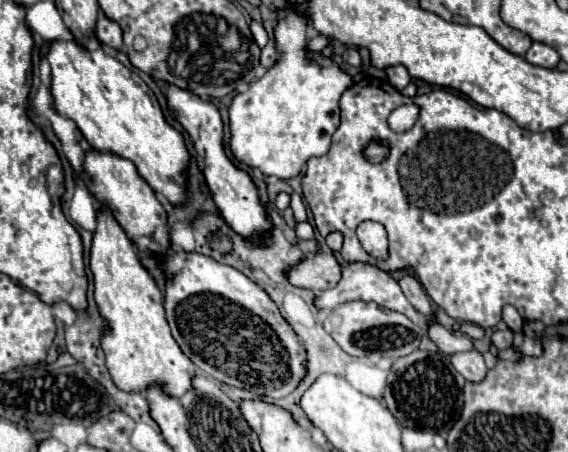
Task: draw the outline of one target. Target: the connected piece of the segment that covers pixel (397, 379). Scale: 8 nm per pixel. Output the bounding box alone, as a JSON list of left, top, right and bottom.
[383,351,465,433]

